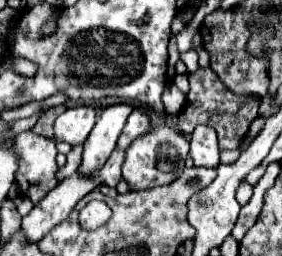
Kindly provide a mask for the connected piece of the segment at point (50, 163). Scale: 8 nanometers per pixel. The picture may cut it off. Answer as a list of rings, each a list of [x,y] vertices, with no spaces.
[[[28,130],[28,132],[18,134],[16,148],[18,148],[18,154],[22,156],[22,164],[20,164],[18,176],[16,176],[18,192],[22,196],[30,198],[32,204],[36,206],[58,184],[58,180],[56,180],[56,170],[58,170],[58,166],[56,166],[56,144],[50,138],[42,138],[42,136]]]

